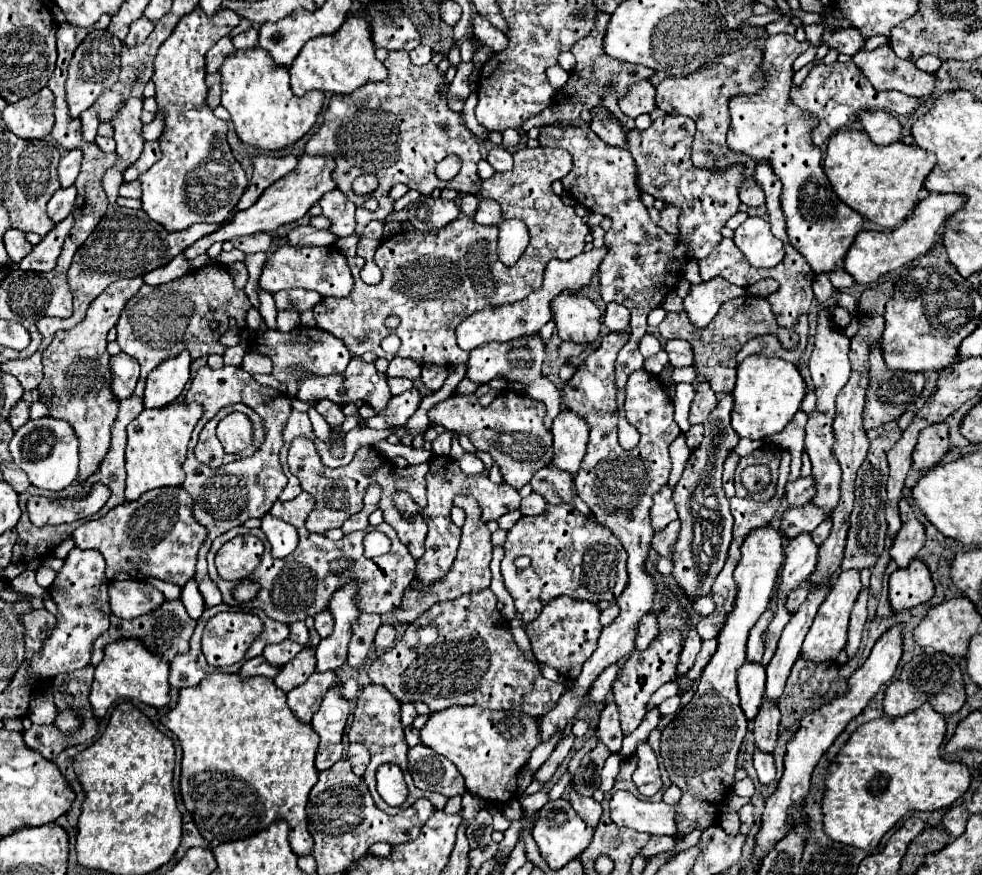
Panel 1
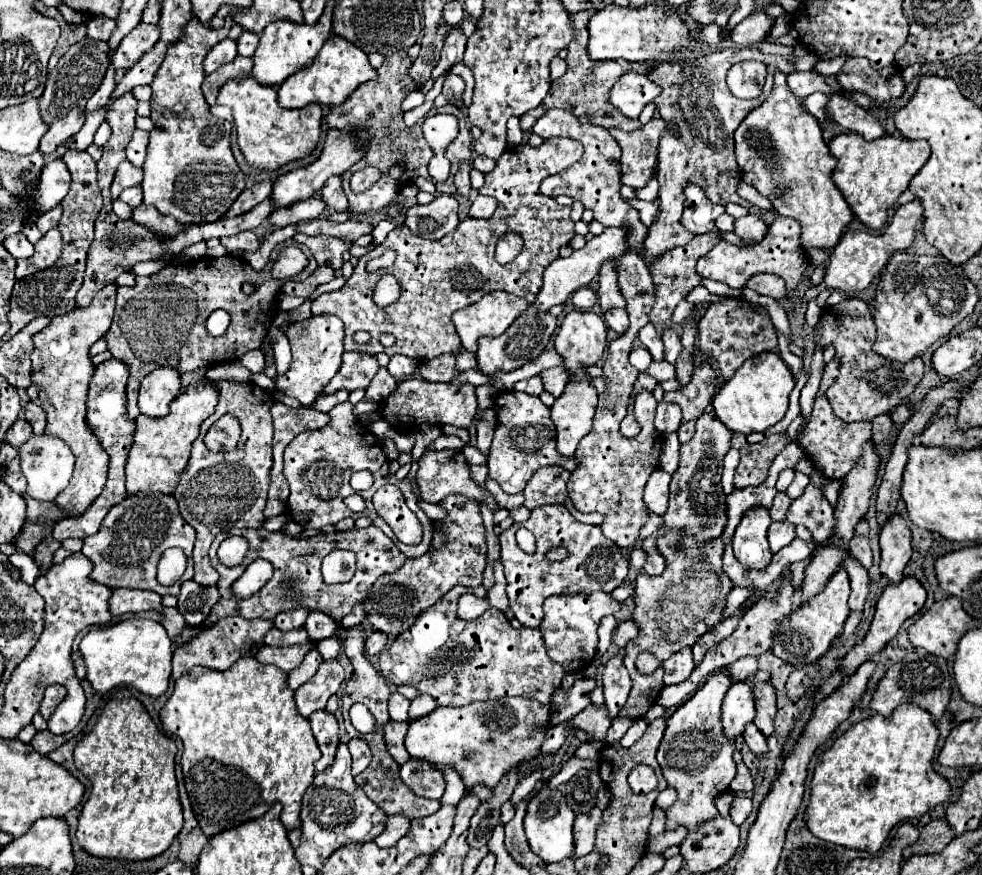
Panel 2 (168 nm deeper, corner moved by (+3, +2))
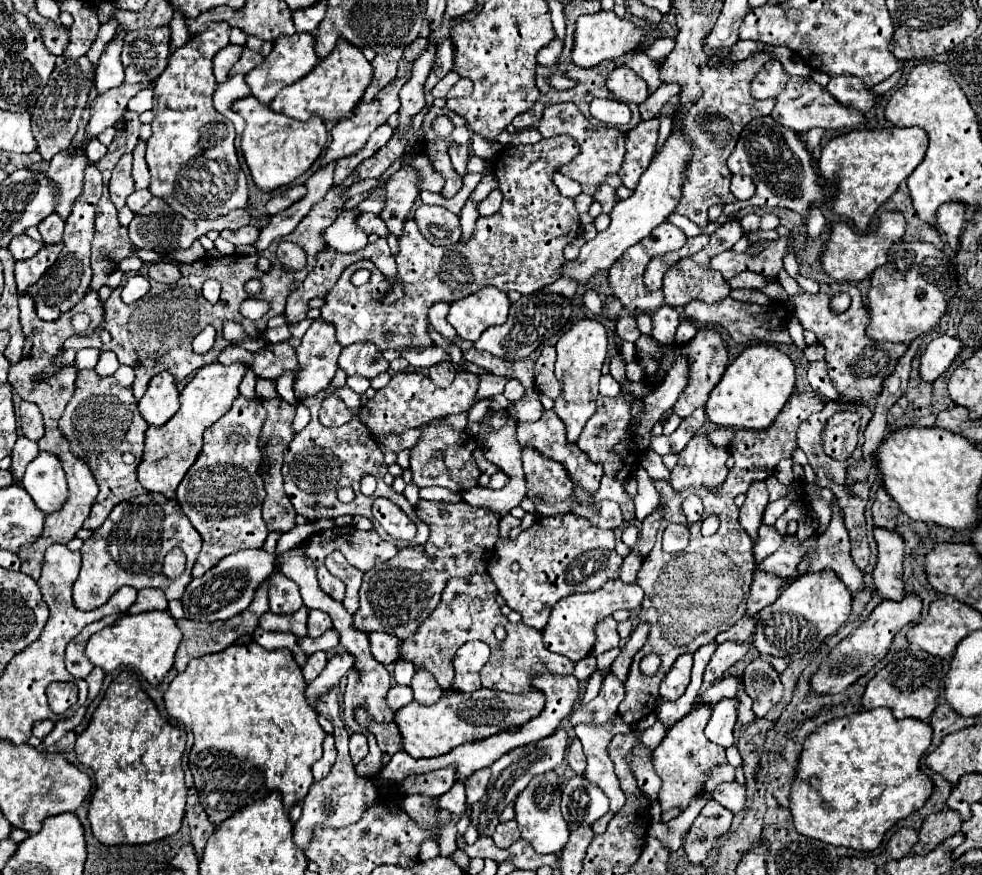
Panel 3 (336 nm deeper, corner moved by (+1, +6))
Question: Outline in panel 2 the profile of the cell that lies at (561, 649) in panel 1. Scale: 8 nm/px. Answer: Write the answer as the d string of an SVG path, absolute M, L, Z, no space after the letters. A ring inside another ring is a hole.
M577 593L577 595L555 595L545 599L545 619L539 627L549 657L565 667L567 673L583 673L597 653L597 629L605 615L613 615L623 607L621 601L613 599L611 593Z

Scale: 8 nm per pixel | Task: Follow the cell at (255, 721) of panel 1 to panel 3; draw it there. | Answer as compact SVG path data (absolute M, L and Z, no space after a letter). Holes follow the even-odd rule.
M255 641L243 647L231 645L225 651L193 659L187 669L171 681L163 697L165 709L171 719L189 727L195 735L189 753L189 769L201 807L213 825L223 823L245 805L269 795L273 789L281 791L285 809L291 809L309 793L309 787L313 785L311 765L323 753L325 731L317 721L317 711L313 711L305 701L305 685L301 667L289 649L267 651Z

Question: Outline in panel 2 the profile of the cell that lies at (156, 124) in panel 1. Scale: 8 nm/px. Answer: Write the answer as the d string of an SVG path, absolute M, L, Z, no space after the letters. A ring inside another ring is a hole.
M135 129L129 145L127 145L127 161L133 163L135 167L143 167L145 161L145 151L147 151L147 143L149 143L149 133Z

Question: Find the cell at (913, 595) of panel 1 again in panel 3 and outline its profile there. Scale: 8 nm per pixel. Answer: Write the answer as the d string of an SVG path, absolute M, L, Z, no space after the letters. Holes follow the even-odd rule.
M907 593L901 601L881 601L873 613L869 615L869 619L855 629L853 635L849 635L847 639L843 639L829 655L827 661L823 661L817 669L817 673L811 677L811 691L821 695L821 693L841 693L845 691L851 683L855 683L859 677L863 677L865 673L869 673L873 669L875 663L879 663L891 641L893 641L893 635L905 627L907 623L919 619L921 615L921 599L915 595L915 593Z

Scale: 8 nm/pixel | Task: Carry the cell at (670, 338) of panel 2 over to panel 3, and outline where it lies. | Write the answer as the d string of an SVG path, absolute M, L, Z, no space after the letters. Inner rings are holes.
M663 305L661 309L657 309L657 313L653 313L653 331L651 331L651 337L657 339L661 345L675 345L675 333L677 333L677 327L679 327L681 319L679 319L679 313L669 307L669 305Z

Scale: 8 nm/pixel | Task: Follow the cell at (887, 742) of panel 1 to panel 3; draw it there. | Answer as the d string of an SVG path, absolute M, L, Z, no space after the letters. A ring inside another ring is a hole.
M879 707L879 709L873 709L873 711L859 711L851 717L841 717L841 719L833 719L833 721L825 723L821 729L817 729L817 733L807 737L805 743L803 743L803 751L801 751L801 759L799 759L799 771L797 771L795 783L791 787L791 815L793 815L793 821L795 821L795 829L805 837L819 839L823 843L843 845L843 847L851 847L851 849L857 849L857 851L875 851L881 845L883 835L893 825L897 825L901 819L905 819L907 815L911 815L919 807L923 807L923 803L931 797L933 781L929 779L927 773L921 771L921 765L919 765L919 759L929 749L931 741L933 741L933 729L931 729L929 723L925 723L921 719L895 719L891 709L887 709L887 707Z

